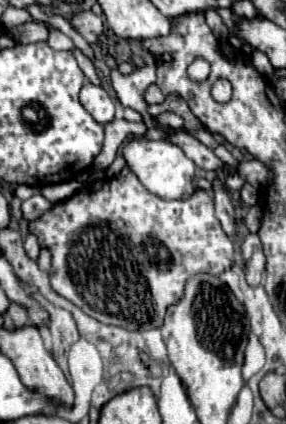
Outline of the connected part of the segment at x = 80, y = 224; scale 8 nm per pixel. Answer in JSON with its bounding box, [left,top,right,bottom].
[29,167,235,331]

